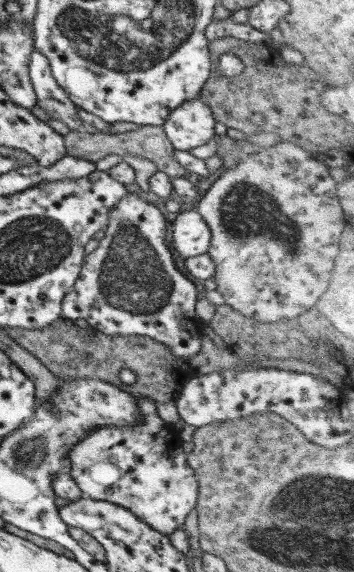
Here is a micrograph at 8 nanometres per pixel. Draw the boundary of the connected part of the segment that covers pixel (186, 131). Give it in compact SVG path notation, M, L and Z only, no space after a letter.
M198 96L179 105L161 126L176 150L188 152L209 142L215 122L209 105Z

